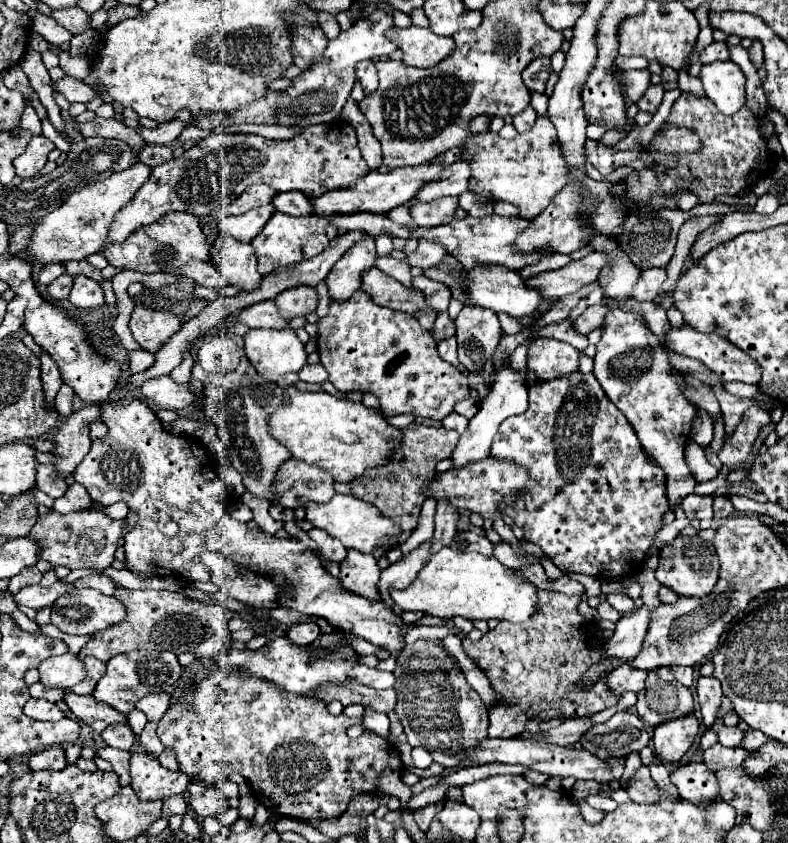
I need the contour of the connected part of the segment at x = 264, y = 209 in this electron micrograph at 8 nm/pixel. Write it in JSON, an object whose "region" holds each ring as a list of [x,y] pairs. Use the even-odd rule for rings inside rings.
{"region":[[[264,204],[242,216],[226,216],[218,226],[218,236],[212,244],[212,252],[220,252],[220,248],[216,250],[216,242],[226,236],[232,236],[234,240],[240,240],[240,242],[252,242],[260,234],[260,230],[264,228],[264,224],[270,220],[272,214],[274,214],[274,206]]]}

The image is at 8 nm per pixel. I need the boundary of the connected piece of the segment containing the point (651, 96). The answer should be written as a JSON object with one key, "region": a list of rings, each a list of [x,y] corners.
{"region":[[[658,84],[658,86],[650,86],[650,88],[646,90],[646,94],[636,102],[636,106],[638,106],[640,110],[644,110],[644,112],[654,114],[654,112],[658,110],[660,102],[662,102],[662,94],[664,94],[662,84]]]}

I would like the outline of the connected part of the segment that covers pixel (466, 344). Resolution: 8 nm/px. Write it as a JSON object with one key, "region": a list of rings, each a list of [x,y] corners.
{"region":[[[464,306],[456,318],[458,362],[468,372],[494,372],[492,354],[500,342],[502,328],[492,310]]]}

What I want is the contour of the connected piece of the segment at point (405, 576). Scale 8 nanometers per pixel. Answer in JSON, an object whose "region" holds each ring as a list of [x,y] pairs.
{"region":[[[424,542],[416,550],[412,550],[408,556],[404,556],[400,562],[382,570],[380,584],[378,584],[381,601],[393,607],[394,602],[390,598],[390,589],[402,590],[410,586],[412,580],[416,580],[416,574],[420,572],[420,568],[428,562],[428,558],[430,558],[430,542]]]}

